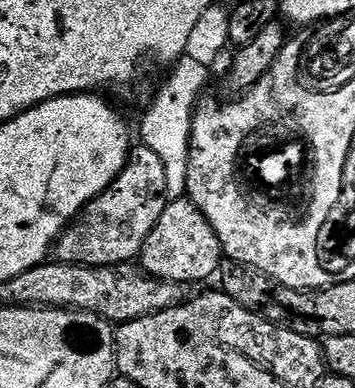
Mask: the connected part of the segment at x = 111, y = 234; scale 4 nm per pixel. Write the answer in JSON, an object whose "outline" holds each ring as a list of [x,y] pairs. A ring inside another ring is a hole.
{"outline":[[[137,145],[132,148],[129,162],[119,173],[116,181],[99,197],[95,197],[79,212],[77,218],[61,232],[55,244],[55,259],[59,263],[74,263],[80,267],[115,267],[128,264],[140,256],[143,245],[155,229],[167,202],[165,194],[169,191],[170,168],[160,160],[152,149]]]}

